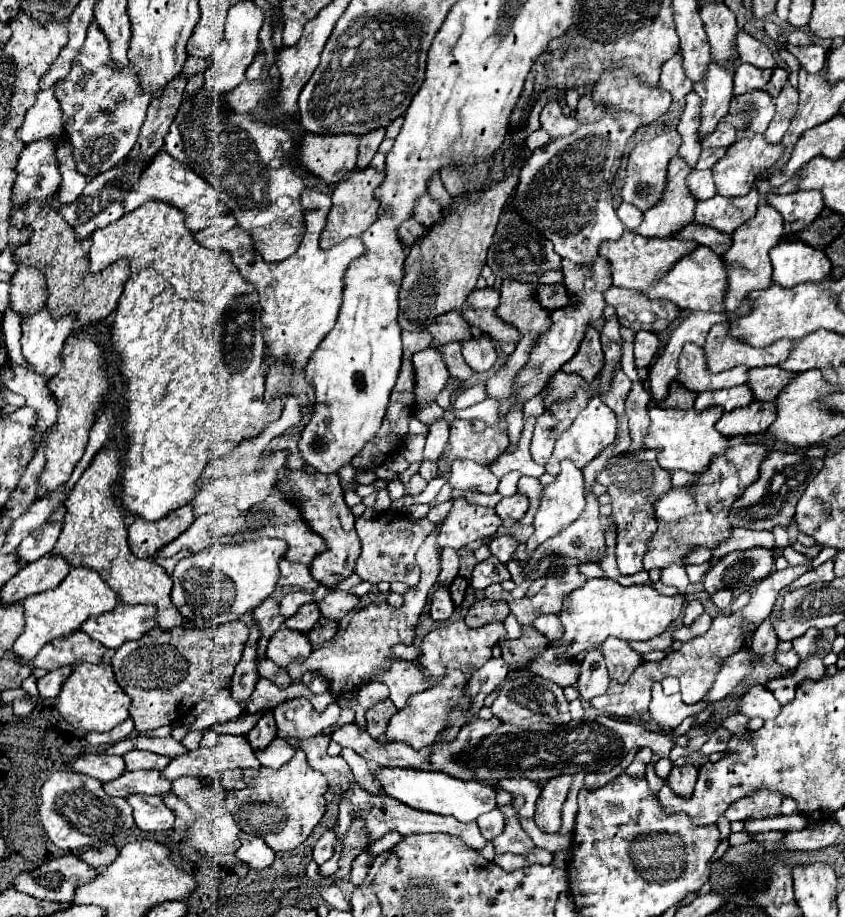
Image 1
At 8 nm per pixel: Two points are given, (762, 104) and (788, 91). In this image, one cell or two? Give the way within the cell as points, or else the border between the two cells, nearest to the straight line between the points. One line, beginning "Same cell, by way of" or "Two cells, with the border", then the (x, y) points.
Two cells, with the border (764, 133), (768, 129), (769, 123), (773, 120), (775, 114), (776, 107), (774, 98)

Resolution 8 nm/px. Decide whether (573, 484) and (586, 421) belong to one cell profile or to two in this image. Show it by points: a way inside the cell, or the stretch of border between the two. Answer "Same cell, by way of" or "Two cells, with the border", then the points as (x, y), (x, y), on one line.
Two cells, with the border (555, 476), (557, 476), (560, 473), (560, 462), (562, 462), (562, 460), (565, 459), (570, 459), (580, 470), (582, 470)

